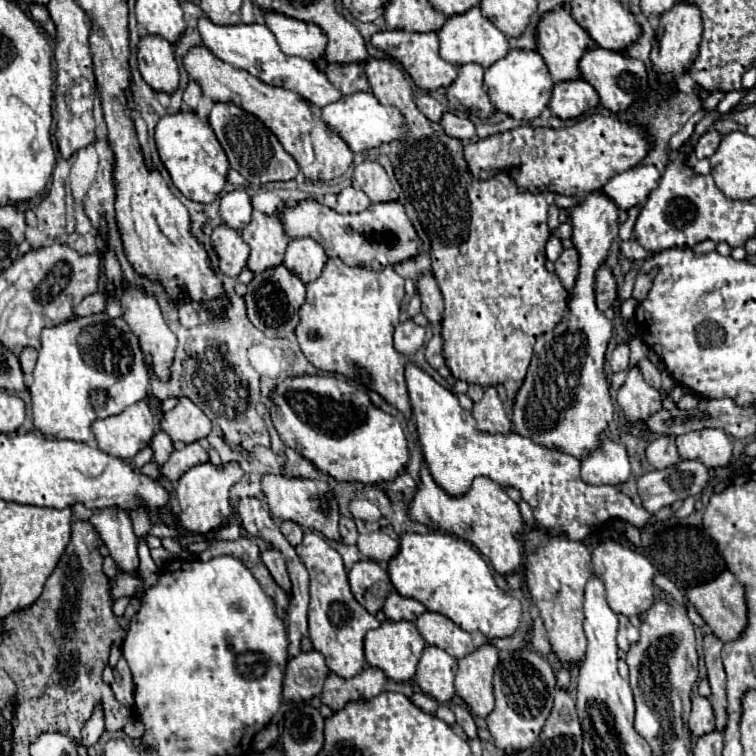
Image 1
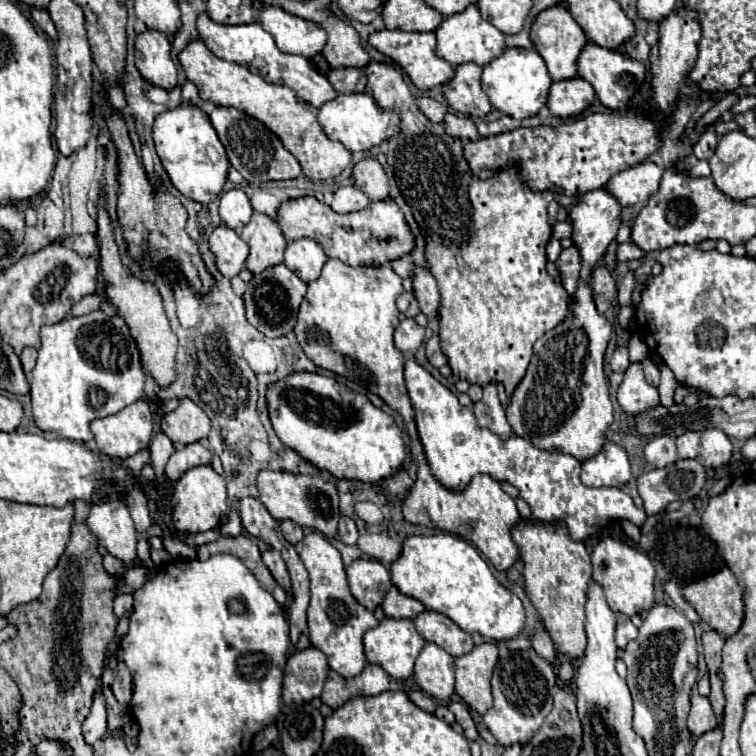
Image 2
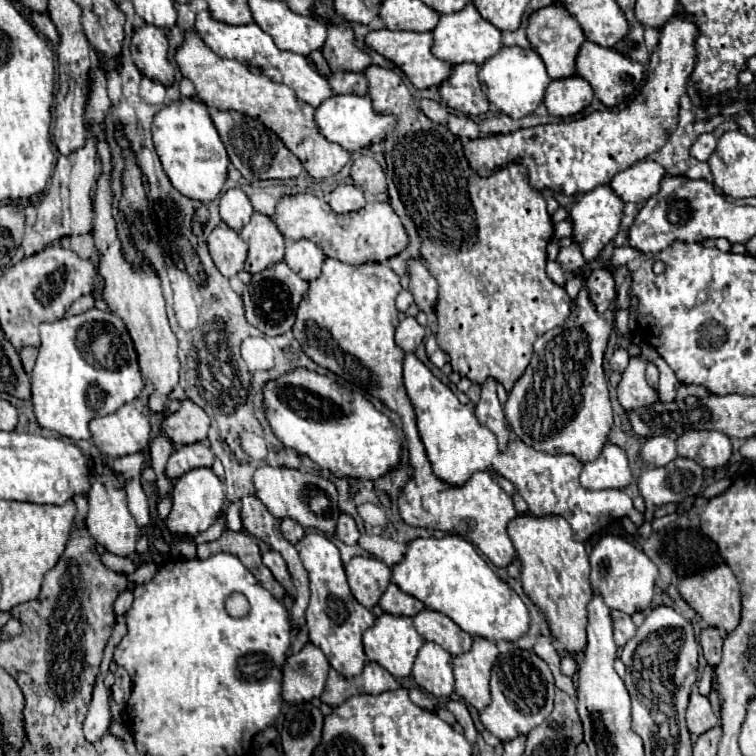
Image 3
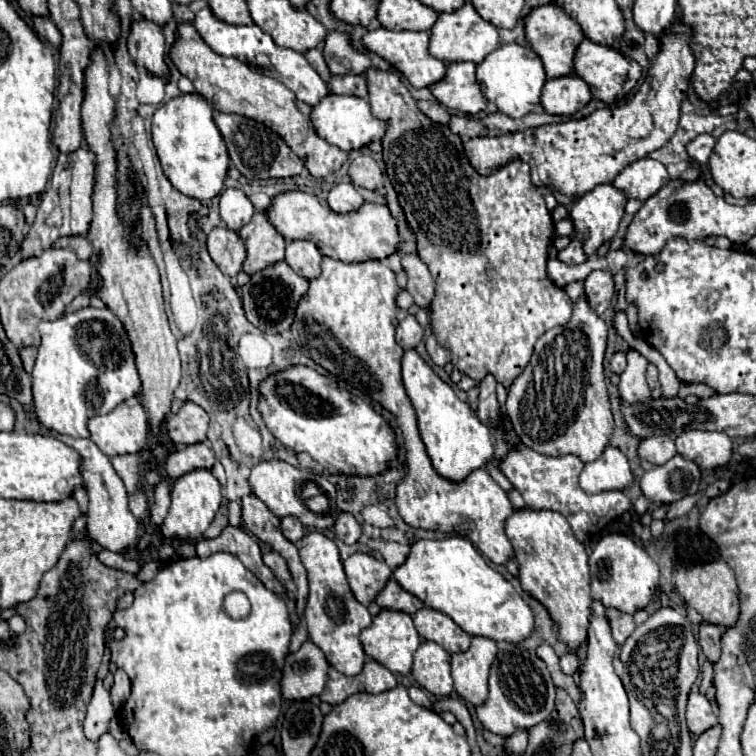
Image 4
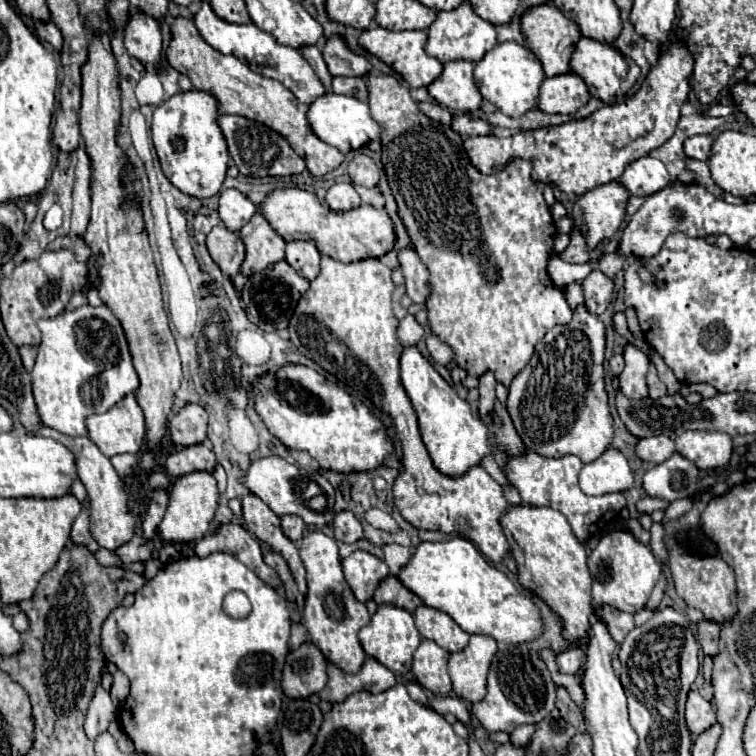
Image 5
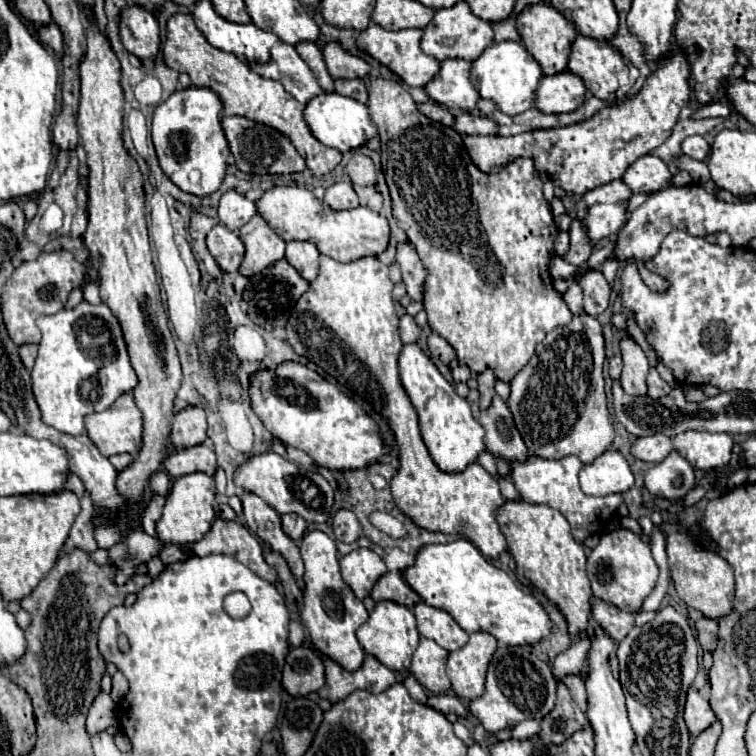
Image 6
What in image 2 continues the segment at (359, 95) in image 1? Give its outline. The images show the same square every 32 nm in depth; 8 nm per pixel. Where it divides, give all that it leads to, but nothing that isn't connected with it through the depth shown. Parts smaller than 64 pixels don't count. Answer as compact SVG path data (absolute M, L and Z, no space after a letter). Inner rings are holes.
M340 94L338 98L320 106L318 122L328 138L342 142L350 152L360 152L370 150L372 146L378 146L390 136L398 134L400 118L392 110L378 108L370 94Z

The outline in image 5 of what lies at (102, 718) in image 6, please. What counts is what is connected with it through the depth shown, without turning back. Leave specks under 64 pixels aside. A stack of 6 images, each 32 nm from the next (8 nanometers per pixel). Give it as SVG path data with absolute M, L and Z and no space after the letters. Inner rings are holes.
M98 686L98 690L90 702L88 714L86 714L86 724L84 724L86 736L94 740L98 734L108 730L108 724L114 718L116 718L116 706L112 704L110 694L102 686Z

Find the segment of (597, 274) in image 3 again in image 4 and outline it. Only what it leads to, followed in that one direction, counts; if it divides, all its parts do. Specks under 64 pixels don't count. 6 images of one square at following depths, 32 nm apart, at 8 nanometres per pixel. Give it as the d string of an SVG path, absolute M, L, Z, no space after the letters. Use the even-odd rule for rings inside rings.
M602 270L590 272L590 276L584 280L584 294L586 294L590 308L596 314L602 314L610 306L612 296L614 296L612 274L602 272Z

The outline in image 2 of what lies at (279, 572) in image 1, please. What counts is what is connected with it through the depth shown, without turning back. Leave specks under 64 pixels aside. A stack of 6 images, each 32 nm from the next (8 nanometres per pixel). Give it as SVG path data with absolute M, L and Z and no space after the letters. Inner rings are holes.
M268 550L268 552L262 554L262 560L264 560L264 564L268 566L268 570L272 572L272 576L276 578L276 582L278 582L284 590L292 590L290 576L288 576L288 570L286 570L286 562L282 560L282 556L280 556L276 550Z

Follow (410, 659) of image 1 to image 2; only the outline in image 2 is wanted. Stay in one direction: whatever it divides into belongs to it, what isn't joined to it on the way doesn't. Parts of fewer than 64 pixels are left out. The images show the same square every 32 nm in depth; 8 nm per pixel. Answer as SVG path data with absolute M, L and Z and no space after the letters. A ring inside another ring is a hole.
M384 616L376 628L372 628L364 634L364 654L366 654L368 662L382 666L396 680L406 680L412 676L414 662L424 644L426 644L426 640L416 632L414 622L406 620L406 618L396 620L396 618Z

